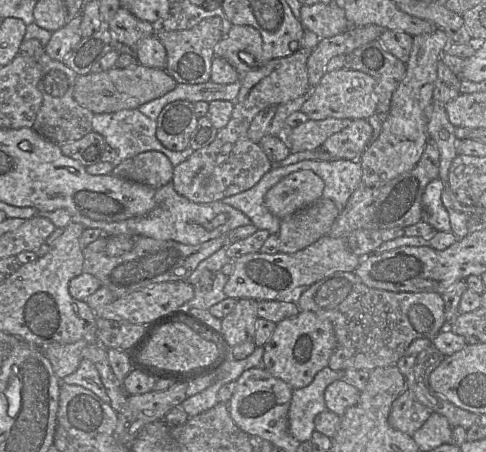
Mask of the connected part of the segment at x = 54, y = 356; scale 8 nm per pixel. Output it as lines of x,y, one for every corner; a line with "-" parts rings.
81,339
69,344
51,343
48,346
36,347
43,350
43,354
52,364
54,373
62,380
78,369
83,360
82,351
88,345
87,340

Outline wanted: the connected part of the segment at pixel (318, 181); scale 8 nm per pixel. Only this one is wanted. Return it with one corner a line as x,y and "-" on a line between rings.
311,170
293,172
264,196
267,209
280,220
322,198
323,180

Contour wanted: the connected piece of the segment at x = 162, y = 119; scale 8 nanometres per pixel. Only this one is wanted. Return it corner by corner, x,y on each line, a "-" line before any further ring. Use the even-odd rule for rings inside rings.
177,100
167,104
160,112
156,119
156,136
169,150
182,151
189,147
197,123
193,103

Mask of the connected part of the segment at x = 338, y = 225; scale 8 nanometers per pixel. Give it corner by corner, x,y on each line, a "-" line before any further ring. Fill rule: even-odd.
428,140
419,162
410,171
381,186
368,187
361,183
341,210
329,231
329,236
340,238
358,229
402,228
422,221
423,194
426,186
439,177
439,163
439,149
433,140

